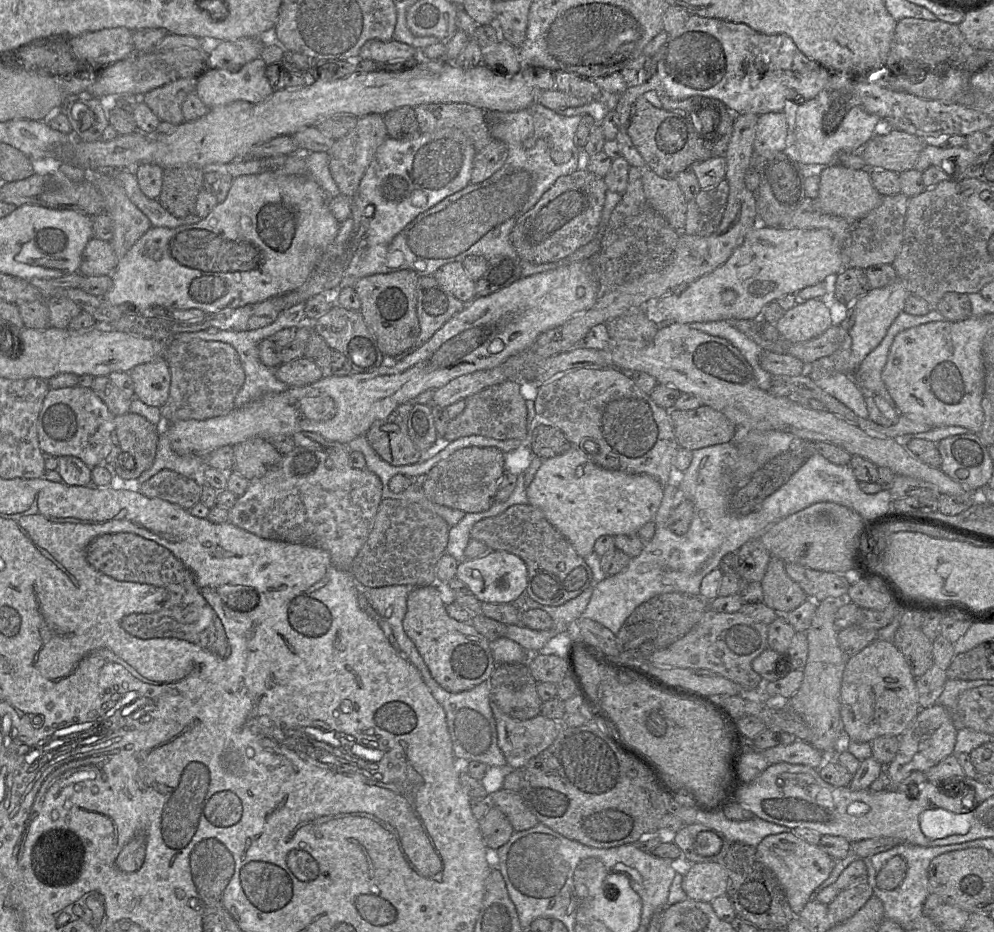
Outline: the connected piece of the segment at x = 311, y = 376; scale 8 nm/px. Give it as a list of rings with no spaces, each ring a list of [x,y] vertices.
[[[305,357],[280,364],[274,371],[276,377],[289,387],[303,387],[315,383],[328,373]]]

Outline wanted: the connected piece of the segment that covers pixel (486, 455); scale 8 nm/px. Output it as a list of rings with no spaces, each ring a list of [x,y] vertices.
[[[465,447],[441,460],[428,472],[422,485],[425,496],[433,503],[465,513],[488,510],[495,502],[499,483],[505,473],[504,453],[495,447]]]

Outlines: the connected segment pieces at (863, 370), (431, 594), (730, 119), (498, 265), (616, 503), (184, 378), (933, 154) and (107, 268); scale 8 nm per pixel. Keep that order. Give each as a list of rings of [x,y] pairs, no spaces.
[[[932,309],[926,315],[921,316],[911,315],[902,311],[893,321],[880,344],[864,358],[853,374],[837,372],[834,370],[808,368],[806,369],[806,373],[822,390],[839,400],[857,416],[864,419],[868,418],[872,422],[881,426],[893,425],[900,414],[892,404],[892,400],[882,380],[882,371],[886,364],[891,344],[895,336],[903,330],[921,324],[943,320],[945,320],[945,317],[936,309]]]
[[[436,583],[412,589],[407,598],[403,628],[415,643],[432,677],[447,691],[470,690],[487,681],[497,666],[490,650],[490,642],[470,622],[459,622],[448,615]]]
[[[646,79],[635,86],[627,87],[618,98],[615,111],[619,116],[619,131],[625,131],[632,140],[632,143],[650,168],[658,176],[671,179],[697,162],[702,162],[715,157],[714,151],[724,139],[724,135],[731,138],[733,123],[736,117],[721,101],[702,96],[692,96],[686,99],[671,98],[660,81],[651,82]]]
[[[496,256],[488,261],[485,273],[476,281],[476,297],[483,297],[508,287],[522,278],[521,260]]]
[[[578,447],[543,460],[533,481],[527,487],[529,504],[540,509],[547,521],[571,544],[583,559],[593,552],[596,540],[604,535],[617,536],[637,533],[654,517],[663,499],[664,485],[647,474],[631,474],[606,470],[591,461]]]
[[[171,340],[165,359],[171,375],[169,396],[160,408],[164,425],[182,420],[206,420],[235,409],[235,398],[245,381],[236,350],[220,341]]]
[[[927,145],[921,151],[914,169],[922,173],[927,168],[936,166],[955,177],[972,164],[977,157],[976,153],[965,146],[945,148]]]
[[[92,237],[82,252],[79,273],[83,276],[111,275],[118,260],[109,241]]]

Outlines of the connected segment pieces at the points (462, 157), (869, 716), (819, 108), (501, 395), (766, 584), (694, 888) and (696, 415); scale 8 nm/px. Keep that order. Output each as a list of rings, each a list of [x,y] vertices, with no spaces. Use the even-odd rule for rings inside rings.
[[[460,130],[418,133],[408,140],[387,137],[378,148],[358,187],[358,196],[374,206],[365,246],[387,245],[418,215],[470,183],[476,150]]]
[[[875,640],[847,659],[840,692],[840,715],[846,740],[871,743],[880,736],[900,737],[920,710],[916,678],[893,642]]]
[[[821,91],[815,98],[798,104],[795,142],[800,162],[825,166],[837,163],[837,157],[841,153],[859,153],[875,135],[875,127],[880,122],[880,118],[866,112],[861,105],[851,108],[834,132],[827,133],[824,131],[824,116],[828,110],[832,115],[832,99],[841,96],[841,94],[838,91]]]
[[[508,380],[469,396],[465,399],[467,404],[464,411],[455,419],[450,420],[447,430],[440,440],[443,443],[449,443],[470,435],[498,440],[524,439],[527,435],[527,407],[520,389],[520,380]]]
[[[772,556],[760,582],[763,603],[778,614],[786,615],[808,599],[804,590],[786,573],[785,562]]]
[[[722,862],[692,864],[682,880],[682,889],[689,899],[706,903],[725,895],[727,888],[728,875]]]
[[[707,405],[691,410],[670,410],[679,447],[696,449],[734,442],[736,426],[720,411]]]

